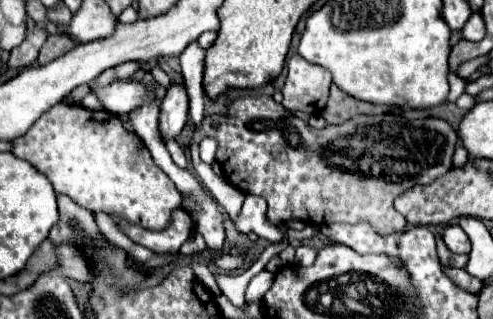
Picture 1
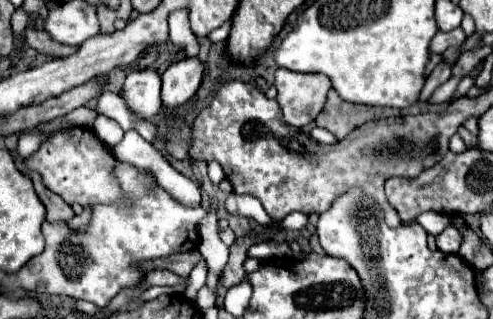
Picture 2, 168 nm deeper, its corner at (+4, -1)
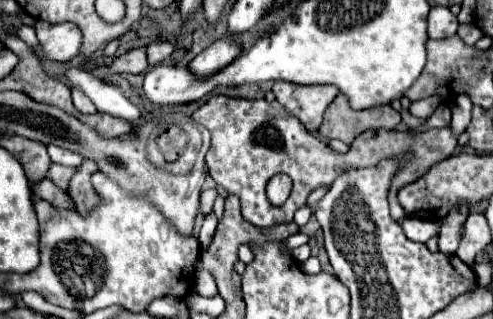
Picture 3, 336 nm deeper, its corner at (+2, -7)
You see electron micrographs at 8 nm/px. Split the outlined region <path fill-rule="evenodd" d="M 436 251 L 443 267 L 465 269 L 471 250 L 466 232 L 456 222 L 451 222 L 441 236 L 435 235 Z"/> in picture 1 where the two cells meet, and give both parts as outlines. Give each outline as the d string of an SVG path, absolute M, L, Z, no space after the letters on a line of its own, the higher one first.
M456 222L449 223L443 230L441 237L450 252L466 255L470 253L470 239L468 239L466 232Z
M435 235L436 251L443 267L465 269L469 258L466 254L454 254L448 250L442 237Z

